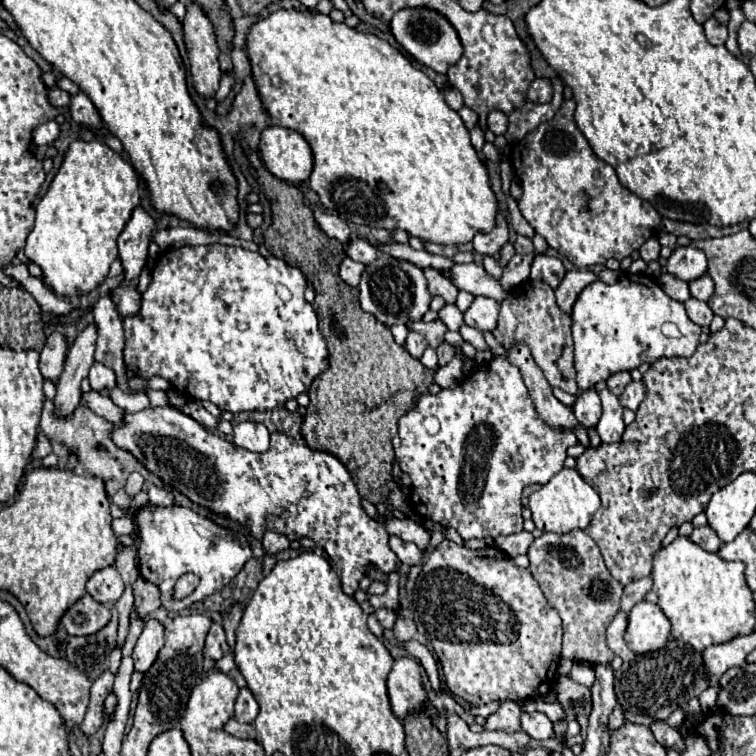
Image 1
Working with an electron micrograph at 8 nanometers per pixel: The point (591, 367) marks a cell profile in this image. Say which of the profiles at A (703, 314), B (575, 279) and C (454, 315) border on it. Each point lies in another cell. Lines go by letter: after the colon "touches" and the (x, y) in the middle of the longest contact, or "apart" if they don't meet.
A: touches (689, 316)
B: touches (579, 294)
C: apart

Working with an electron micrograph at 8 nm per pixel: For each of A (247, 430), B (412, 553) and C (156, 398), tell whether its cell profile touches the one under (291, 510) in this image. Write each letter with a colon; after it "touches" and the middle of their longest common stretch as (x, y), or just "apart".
A: touches (254, 451)
B: touches (392, 549)
C: touches (161, 406)

